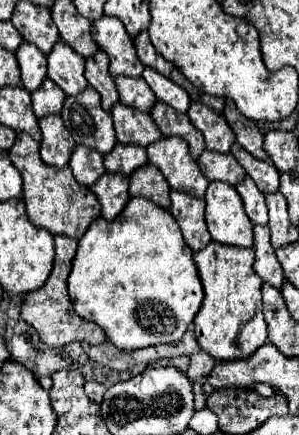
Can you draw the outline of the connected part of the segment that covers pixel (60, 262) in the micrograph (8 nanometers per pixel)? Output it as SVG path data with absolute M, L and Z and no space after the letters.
M56 235L54 241L56 241L54 269L40 289L36 289L36 291L32 291L24 297L22 319L26 323L30 323L38 331L40 339L50 347L62 347L62 345L72 343L72 341L102 343L106 339L106 333L102 331L102 327L98 327L92 321L86 321L86 319L78 317L78 313L74 311L72 301L68 297L68 291L66 291L66 279L70 275L70 267L72 267L72 259L74 259L74 253L76 253L78 239L72 239L72 237L66 237L66 235Z

